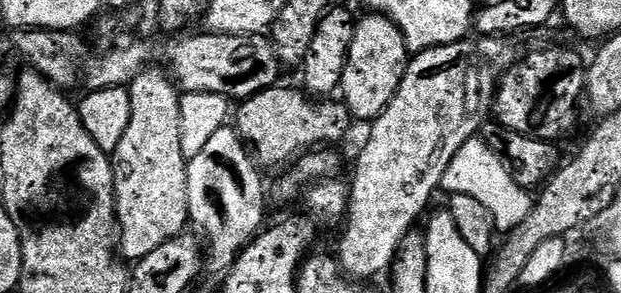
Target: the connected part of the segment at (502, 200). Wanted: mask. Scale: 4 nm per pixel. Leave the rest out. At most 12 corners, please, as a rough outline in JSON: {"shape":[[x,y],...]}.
{"shape":[[485,141],[463,143],[441,189],[469,195],[498,230],[533,210],[530,190]]}

